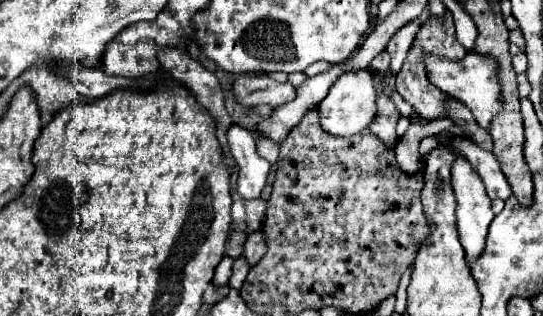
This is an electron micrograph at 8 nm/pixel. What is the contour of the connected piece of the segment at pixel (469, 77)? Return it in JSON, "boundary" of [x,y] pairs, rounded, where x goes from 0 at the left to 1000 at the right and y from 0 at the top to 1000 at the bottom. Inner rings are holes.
{"boundary":[[[860,161],[860,174],[849,193],[827,193],[827,187],[808,187],[808,180],[786,180],[786,237],[797,269],[816,282],[827,307],[849,320],[853,332],[864,339],[871,370],[890,408],[901,408],[901,389],[915,358],[923,358],[923,263],[915,256],[915,193],[908,180],[893,180],[871,161]]]}

